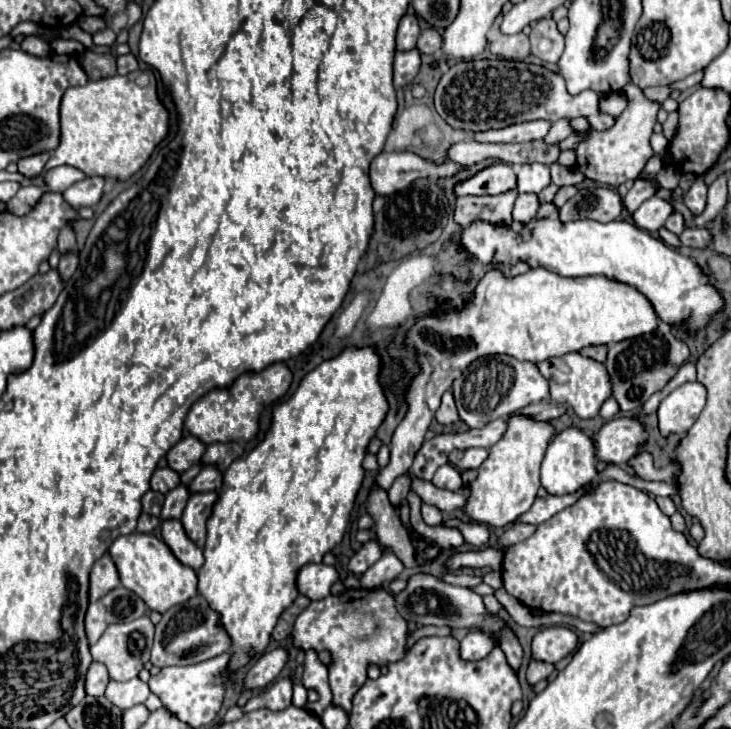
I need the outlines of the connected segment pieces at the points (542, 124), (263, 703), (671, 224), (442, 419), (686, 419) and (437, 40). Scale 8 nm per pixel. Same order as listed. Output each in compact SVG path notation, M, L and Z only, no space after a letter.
M535 120L535 122L521 122L521 124L511 124L507 128L499 130L487 130L487 132L475 132L473 140L475 142L529 142L529 140L543 140L545 134L549 132L549 122L545 120Z
M285 678L285 680L277 680L271 686L267 686L261 694L257 694L255 700L249 700L245 706L249 710L259 710L259 708L267 708L267 710L283 710L291 706L291 690L293 690L293 680Z
M679 212L671 214L671 216L669 216L669 220L665 222L665 228L667 228L667 230L671 230L673 234L681 236L681 232L685 230L685 220L683 220L683 216L681 216Z
M447 390L447 392L443 394L443 402L441 402L435 418L437 418L439 424L445 424L445 426L449 426L449 424L453 424L453 422L459 420L459 414L457 414L455 400L453 400L453 392L451 392L451 390Z
M687 382L669 392L657 410L659 432L663 436L685 434L701 414L705 396L707 392L699 382Z
M429 28L429 30L423 30L419 34L419 40L417 40L417 50L423 52L423 54L437 54L437 50L441 48L441 34L435 30L435 28Z

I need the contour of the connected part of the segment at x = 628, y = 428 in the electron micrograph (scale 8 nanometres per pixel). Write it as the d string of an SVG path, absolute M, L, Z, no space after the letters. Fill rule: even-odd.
M613 418L591 436L597 460L605 464L625 464L645 442L647 432L639 420Z

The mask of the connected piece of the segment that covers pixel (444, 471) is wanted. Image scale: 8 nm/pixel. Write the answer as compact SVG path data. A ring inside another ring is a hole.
M443 464L443 466L435 472L435 476L433 476L431 482L433 482L437 488L445 488L445 490L459 490L459 488L463 486L459 470L457 470L455 466L451 466L451 464Z

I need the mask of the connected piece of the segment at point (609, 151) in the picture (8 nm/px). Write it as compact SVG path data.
M627 84L623 88L623 94L627 96L627 108L617 118L615 126L605 132L591 132L587 140L583 140L577 148L577 168L595 182L603 182L609 186L619 186L625 180L635 180L641 170L645 168L647 160L653 156L653 150L649 146L649 136L653 134L653 126L657 122L657 112L661 108L659 102L653 102L643 96L643 90L635 84Z

